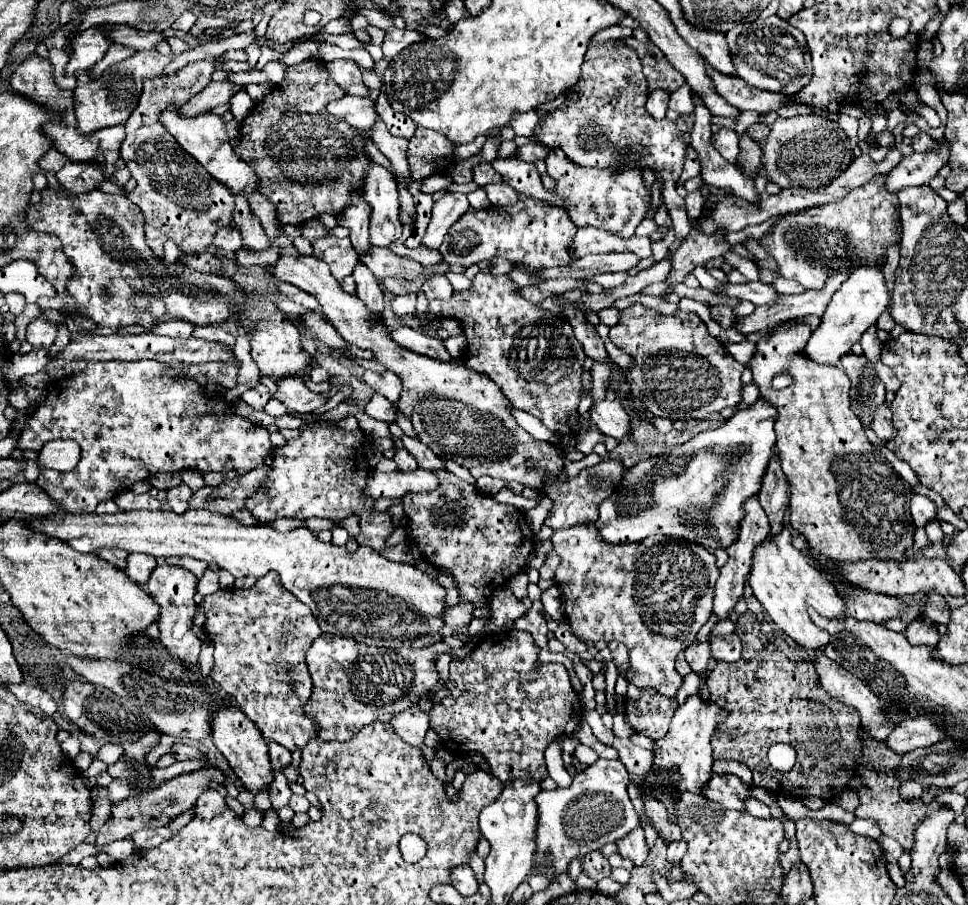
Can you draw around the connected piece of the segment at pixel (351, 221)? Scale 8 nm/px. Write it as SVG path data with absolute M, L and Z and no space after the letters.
M359 193L353 195L353 205L337 217L337 223L349 227L349 239L359 255L369 251L369 205Z

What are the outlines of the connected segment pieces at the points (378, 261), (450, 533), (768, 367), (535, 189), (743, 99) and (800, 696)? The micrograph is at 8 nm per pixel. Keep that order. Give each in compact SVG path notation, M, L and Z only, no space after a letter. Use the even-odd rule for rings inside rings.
M371 249L369 255L361 257L363 263L369 265L373 275L383 281L385 277L399 277L399 279L415 279L419 275L445 275L449 273L449 265L439 261L433 267L421 267L409 257L399 257L391 249Z
M437 471L437 477L441 479L439 489L431 493L407 493L403 497L405 515L411 525L411 539L425 559L435 567L453 573L461 591L461 601L485 607L489 597L527 565L535 547L533 531L519 509L497 503L487 495L479 495L475 487L449 471Z
M807 323L793 327L775 327L767 339L755 343L753 359L747 367L753 373L753 383L759 387L759 397L769 401L777 409L775 433L777 433L777 457L781 469L789 481L789 511L795 531L807 537L811 549L823 559L835 563L861 561L861 559L893 559L903 561L905 549L913 545L915 525L909 521L909 497L911 485L893 469L893 465L875 449L857 415L849 407L851 381L841 367L817 365L809 361L801 349L805 349L813 329ZM777 373L789 373L793 385L777 391L771 387L771 379Z
M495 159L493 169L503 177L505 183L509 183L517 193L523 193L533 199L543 199L550 204L561 205L565 199L545 191L539 171L533 163L521 161L521 159Z
M707 65L707 73L715 81L717 93L725 101L735 105L739 111L757 111L757 113L765 115L769 111L777 111L783 105L795 103L793 97L789 97L789 95L763 91L763 89L751 87L749 83L745 83L745 81L741 81L737 77L725 77L721 73L715 73L711 65Z
M747 609L743 615L739 615L735 623L735 633L743 639L743 655L735 663L717 661L715 669L707 675L707 687L711 691L711 701L721 705L729 713L721 725L713 731L711 745L713 745L713 757L715 759L733 759L739 763L745 763L753 771L753 785L769 789L777 795L793 795L799 799L807 797L819 797L823 801L833 799L841 791L855 791L859 795L859 807L855 811L857 817L863 819L875 819L881 831L889 837L893 837L903 849L913 847L913 833L917 825L921 823L921 817L927 815L927 805L917 801L903 801L899 797L899 781L897 777L869 777L869 773L875 775L889 775L897 767L897 755L885 749L885 745L869 739L869 733L863 735L861 719L857 709L829 697L825 689L819 685L819 675L815 671L815 665L809 663L793 663L789 661L775 645L763 639L759 631L759 621L755 615ZM773 743L791 743L797 753L795 767L787 773L781 773L773 769L767 761L767 749Z

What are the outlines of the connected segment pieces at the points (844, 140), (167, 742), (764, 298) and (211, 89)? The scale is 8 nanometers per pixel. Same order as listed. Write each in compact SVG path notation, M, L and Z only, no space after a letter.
M797 115L789 119L779 117L771 125L771 133L763 145L765 171L781 189L795 185L805 189L823 187L843 173L843 167L847 167L851 161L853 151L845 131L835 121L819 115Z
M161 735L160 743L147 755L147 765L155 765L159 757L163 757L165 753L169 753L173 745L179 743L179 737L171 737L169 735Z
M761 281L743 283L743 285L733 285L733 283L727 283L723 289L719 289L719 295L745 299L745 301L751 301L753 305L773 303L773 301L775 301L775 297L779 297L779 293L777 293L771 285L765 285L765 283L761 283Z
M219 81L219 83L209 83L201 93L193 95L181 109L181 117L197 117L201 113L207 113L215 109L217 105L225 105L233 93L241 91L241 87L231 85L229 81Z

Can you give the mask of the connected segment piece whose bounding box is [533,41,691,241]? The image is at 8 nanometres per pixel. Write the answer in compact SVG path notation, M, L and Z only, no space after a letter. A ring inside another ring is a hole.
M607 41L603 45L589 45L585 55L581 81L571 85L565 91L567 101L551 111L535 127L535 141L541 141L545 147L559 147L563 153L581 167L601 167L601 169L653 169L655 179L661 181L663 203L671 215L675 237L683 241L689 231L689 217L685 213L685 201L675 191L679 179L683 157L687 145L683 133L669 119L653 119L645 109L647 85L641 71L641 61L637 53L627 47L623 41ZM575 91L575 97L571 93Z

